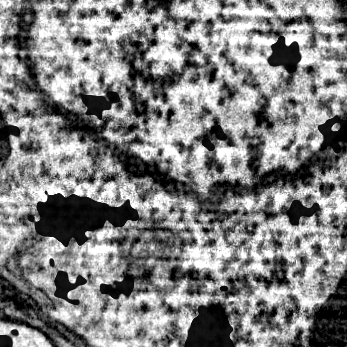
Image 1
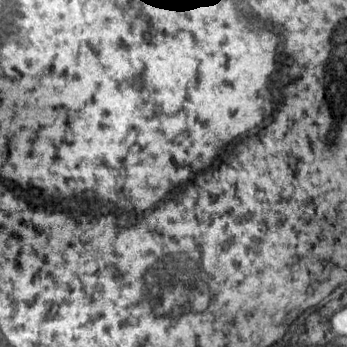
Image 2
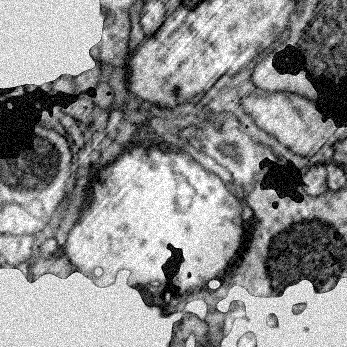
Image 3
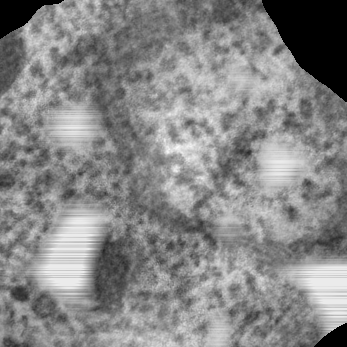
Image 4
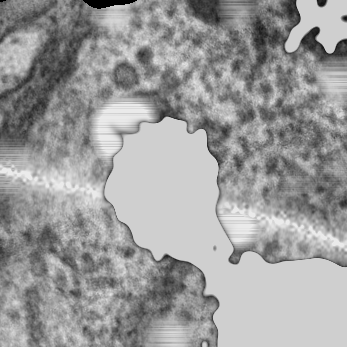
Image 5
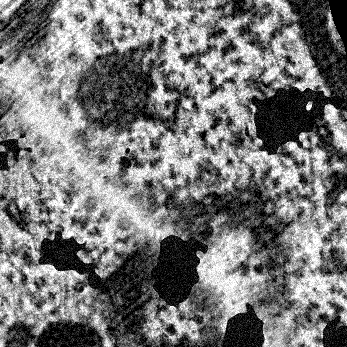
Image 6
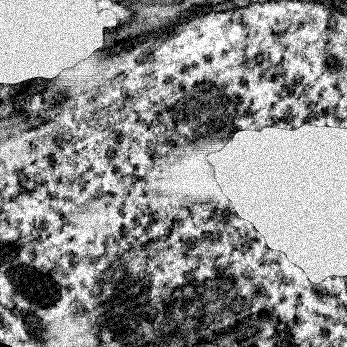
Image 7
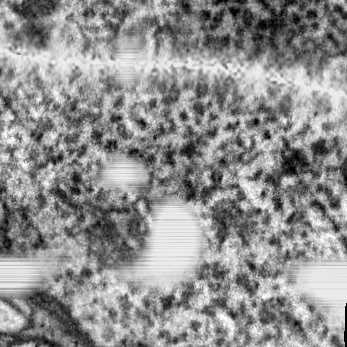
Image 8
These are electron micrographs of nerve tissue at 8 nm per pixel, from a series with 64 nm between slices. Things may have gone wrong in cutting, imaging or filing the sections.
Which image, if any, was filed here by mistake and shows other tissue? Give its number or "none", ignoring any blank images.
3

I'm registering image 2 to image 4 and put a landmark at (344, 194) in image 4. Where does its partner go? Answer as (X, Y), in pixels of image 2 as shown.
(240, 29)

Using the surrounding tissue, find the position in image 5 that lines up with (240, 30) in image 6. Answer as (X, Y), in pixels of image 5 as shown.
(263, 57)

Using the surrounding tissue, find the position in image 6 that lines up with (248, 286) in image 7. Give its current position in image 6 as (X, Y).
(239, 210)

